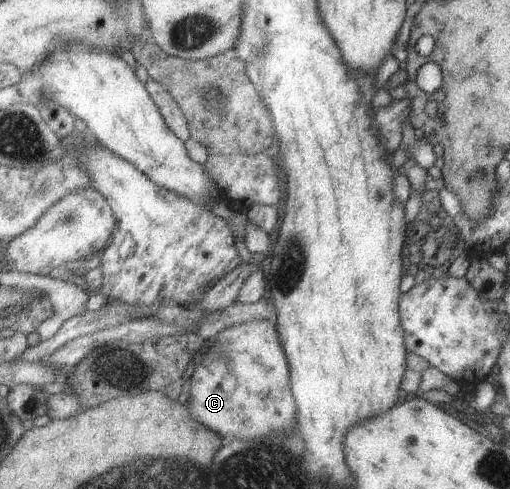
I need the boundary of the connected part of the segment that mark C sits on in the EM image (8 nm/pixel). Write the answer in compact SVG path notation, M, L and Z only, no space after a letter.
M260 319L224 328L216 334L207 353L200 356L200 362L194 366L190 396L186 401L188 414L196 422L218 436L244 440L268 434L288 434L296 428L296 406L287 390L289 368L274 322Z

